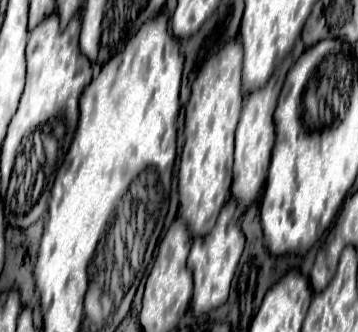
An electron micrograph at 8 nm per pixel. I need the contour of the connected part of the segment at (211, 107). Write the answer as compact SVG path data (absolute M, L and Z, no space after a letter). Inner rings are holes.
M231 40L203 64L191 84L191 98L185 114L185 146L179 164L179 216L185 220L193 236L209 234L221 208L231 198L235 126L243 106L241 66L241 42Z

